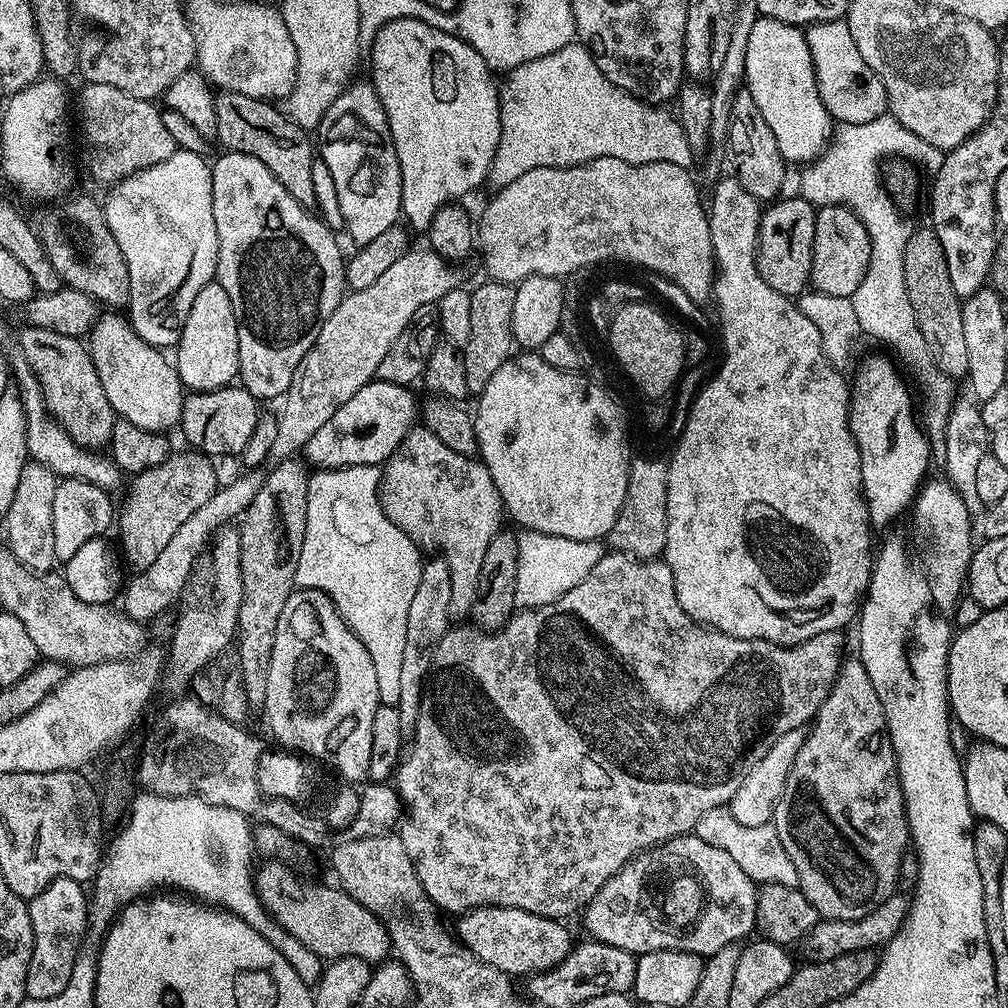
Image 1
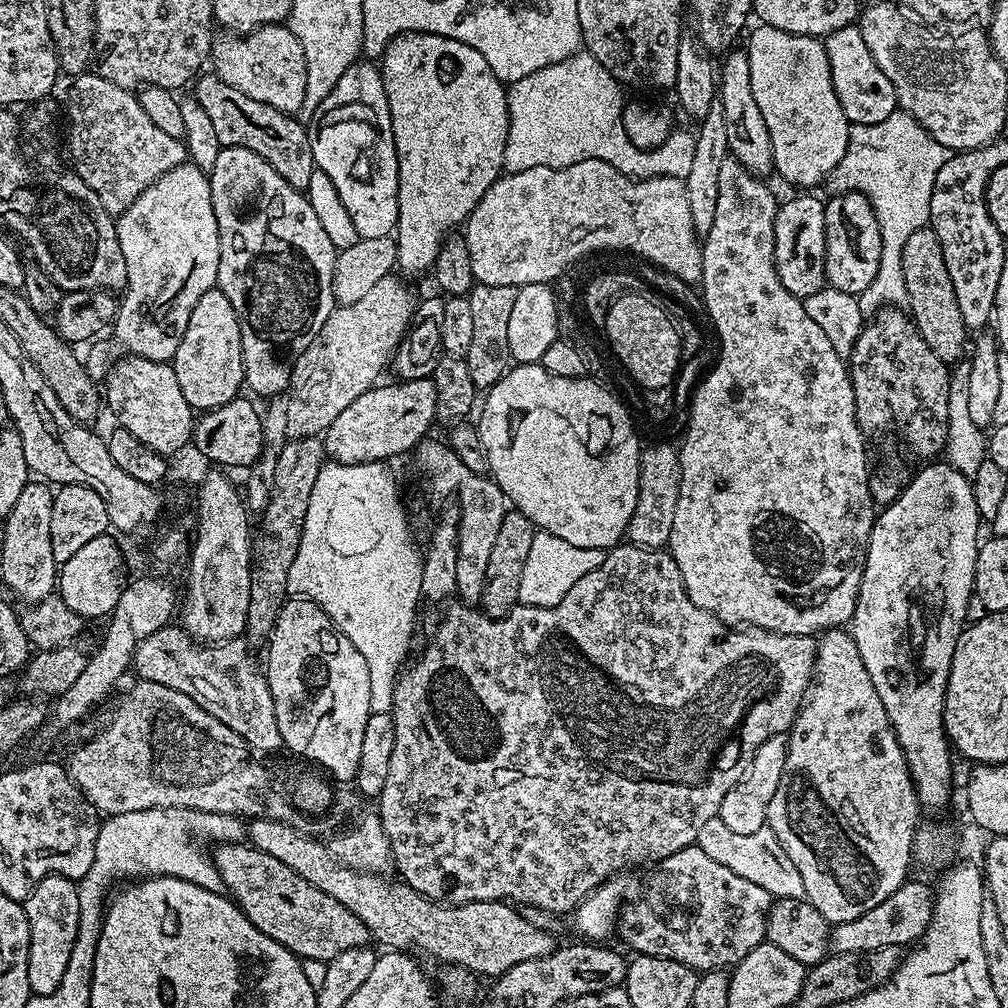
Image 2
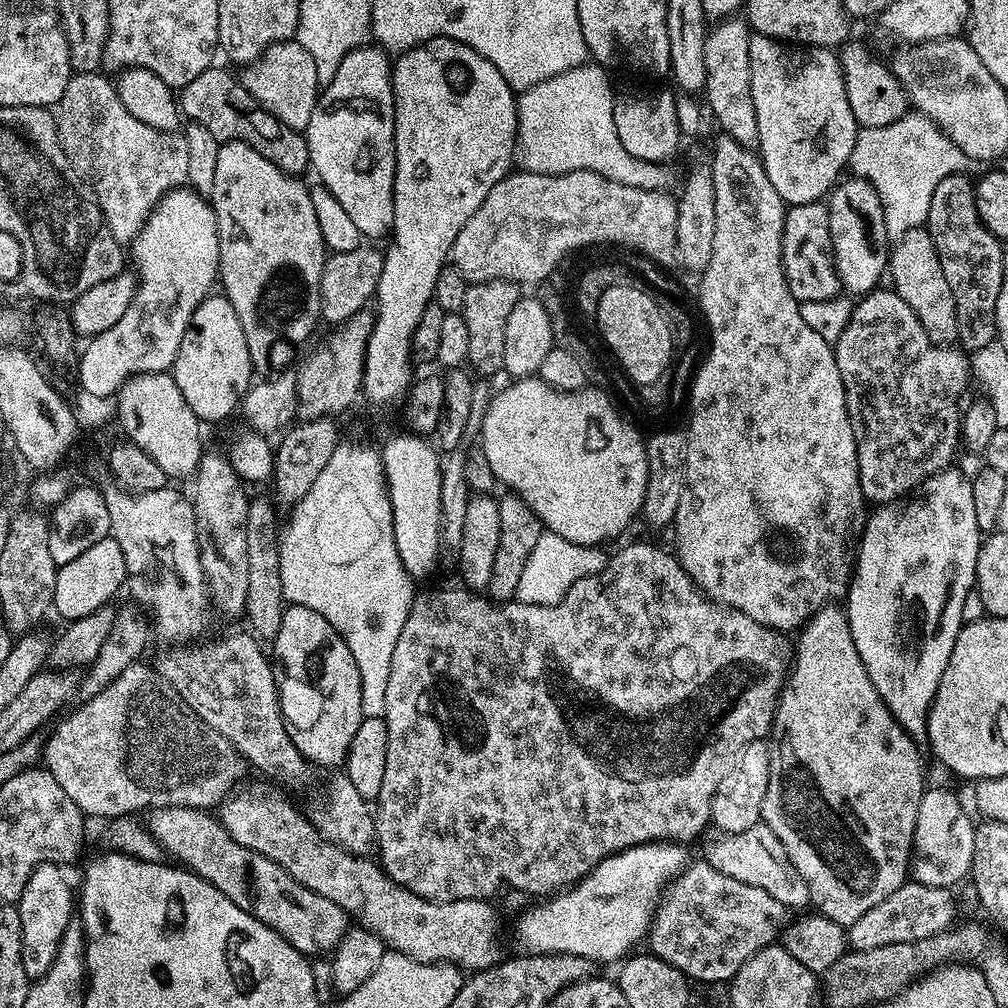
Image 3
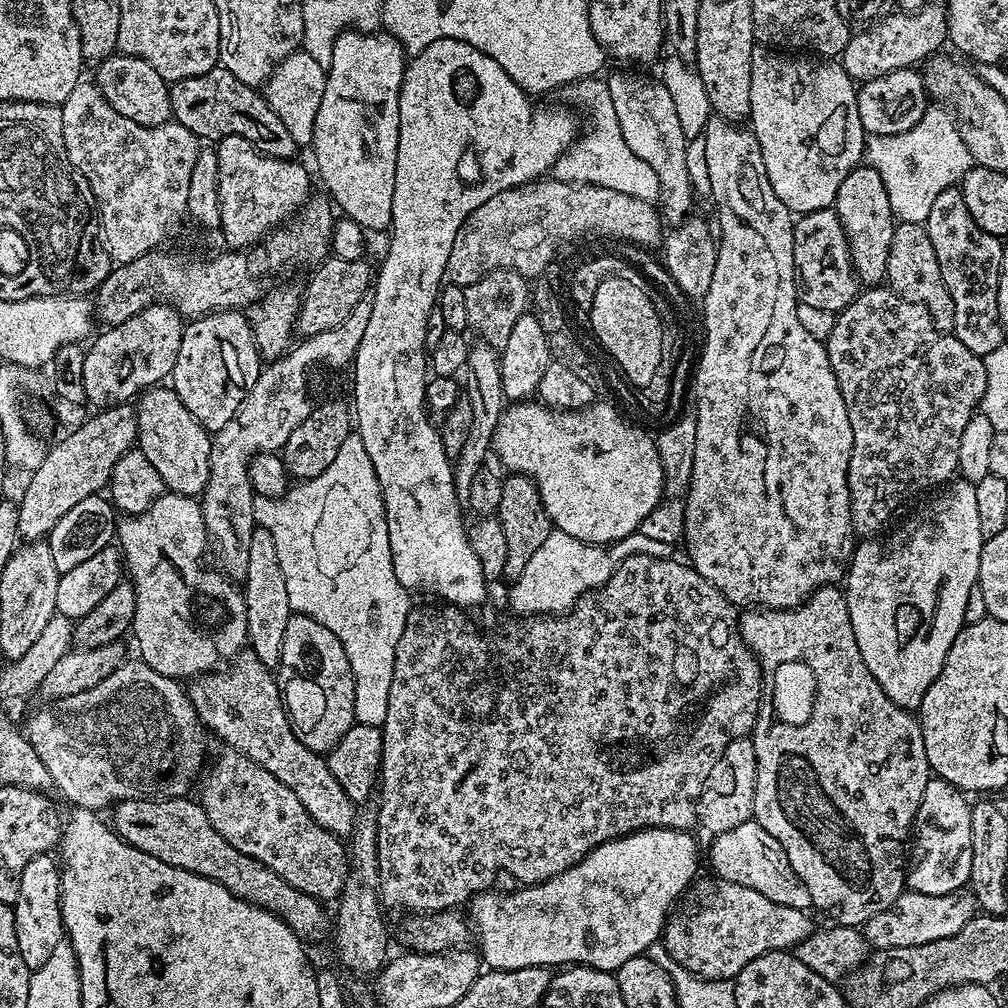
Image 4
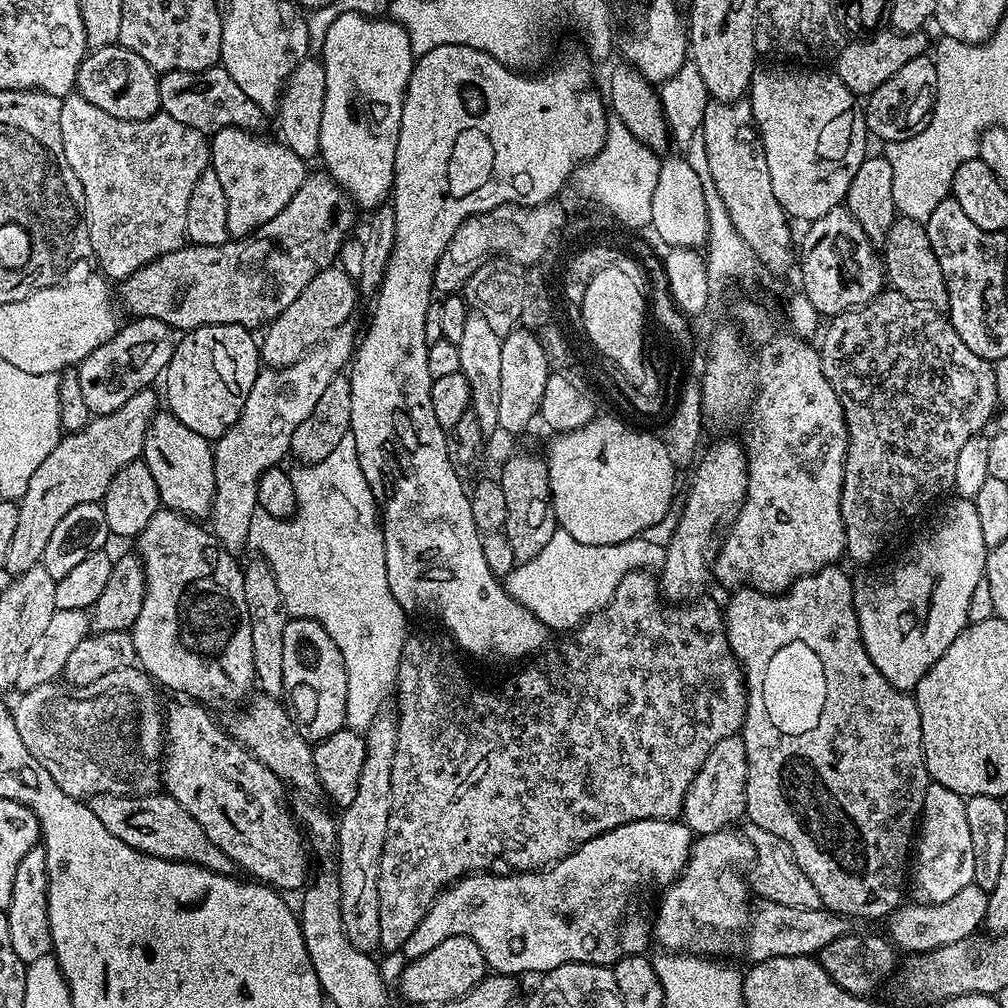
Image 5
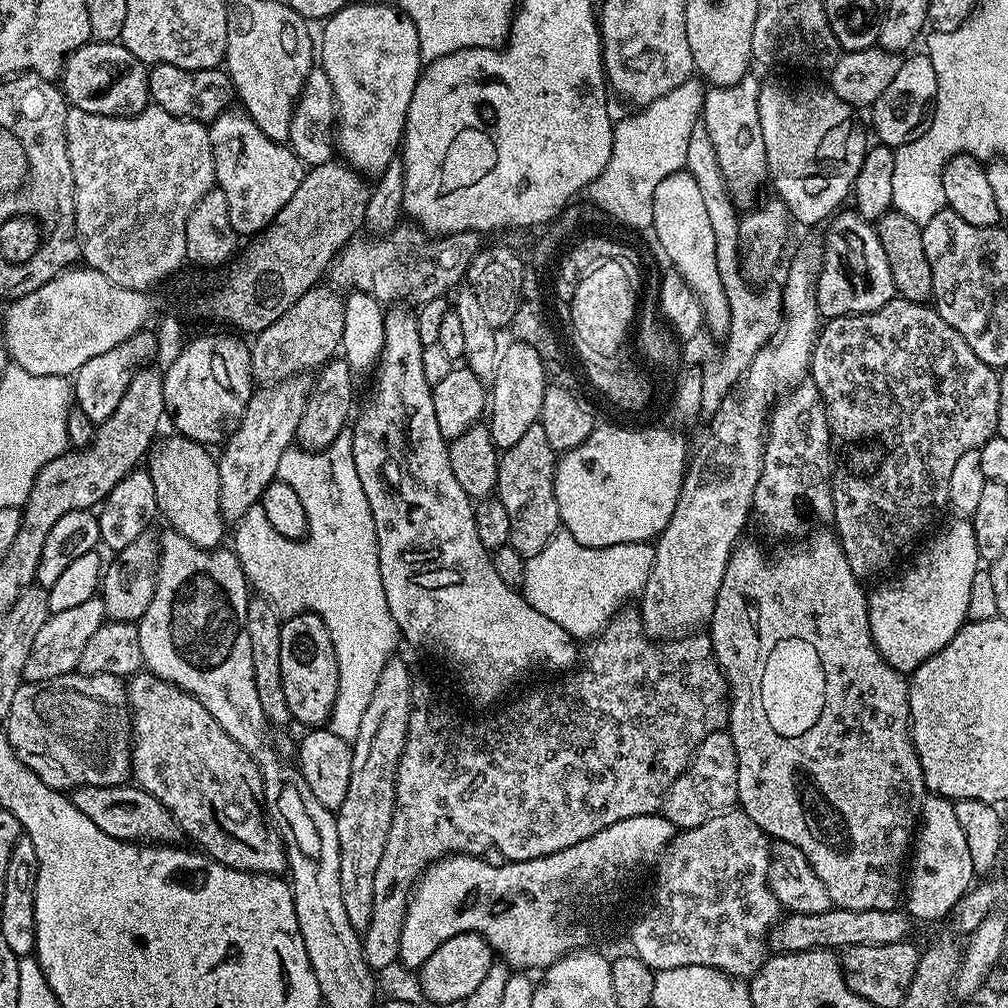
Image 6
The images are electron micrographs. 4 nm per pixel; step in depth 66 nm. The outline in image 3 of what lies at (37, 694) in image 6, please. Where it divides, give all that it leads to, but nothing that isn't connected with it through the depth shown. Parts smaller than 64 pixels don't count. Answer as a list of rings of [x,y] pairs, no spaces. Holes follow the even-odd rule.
[[[144,662],[132,664],[101,693],[79,706],[77,712],[70,713],[50,732],[43,759],[58,786],[74,798],[85,817],[128,818],[140,814],[136,812],[170,806],[212,810],[223,804],[245,779],[246,761],[236,747],[222,738],[214,726],[202,722],[202,718],[194,714],[192,707],[162,679],[155,667],[148,665],[147,668]]]

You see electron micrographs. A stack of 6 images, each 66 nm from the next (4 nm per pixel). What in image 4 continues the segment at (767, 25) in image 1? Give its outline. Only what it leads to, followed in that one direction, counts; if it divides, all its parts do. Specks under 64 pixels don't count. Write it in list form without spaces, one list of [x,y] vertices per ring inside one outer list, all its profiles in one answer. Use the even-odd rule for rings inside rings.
[[[757,46],[752,49],[750,127],[758,138],[758,146],[762,146],[766,178],[770,178],[774,194],[782,198],[782,202],[793,214],[833,207],[838,186],[842,186],[846,174],[850,174],[861,163],[866,152],[866,133],[862,118],[858,118],[857,91],[857,81],[852,80],[850,74],[846,74],[843,63],[835,59],[789,54],[772,46]]]

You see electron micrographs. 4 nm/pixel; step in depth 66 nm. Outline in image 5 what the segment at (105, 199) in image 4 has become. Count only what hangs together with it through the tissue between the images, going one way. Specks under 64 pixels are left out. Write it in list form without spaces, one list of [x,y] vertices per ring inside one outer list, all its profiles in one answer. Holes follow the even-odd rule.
[[[69,94],[62,99],[62,150],[70,170],[82,182],[90,252],[92,248],[100,263],[99,271],[109,281],[125,280],[142,266],[184,247],[186,206],[190,206],[190,194],[194,194],[198,178],[210,167],[210,140],[205,133],[182,126],[182,122],[174,122],[174,118],[163,114],[148,120],[114,118],[114,114],[98,110],[85,96]]]

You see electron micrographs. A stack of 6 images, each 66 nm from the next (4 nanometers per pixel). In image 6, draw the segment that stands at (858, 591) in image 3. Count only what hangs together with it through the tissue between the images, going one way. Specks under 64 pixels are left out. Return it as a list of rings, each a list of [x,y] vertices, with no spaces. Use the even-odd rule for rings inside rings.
[[[971,519],[953,521],[915,549],[912,565],[901,576],[868,592],[868,617],[874,646],[895,672],[910,674],[922,666],[922,662],[938,654],[968,620],[970,586],[974,574],[981,571],[982,561],[978,542],[974,542]]]

